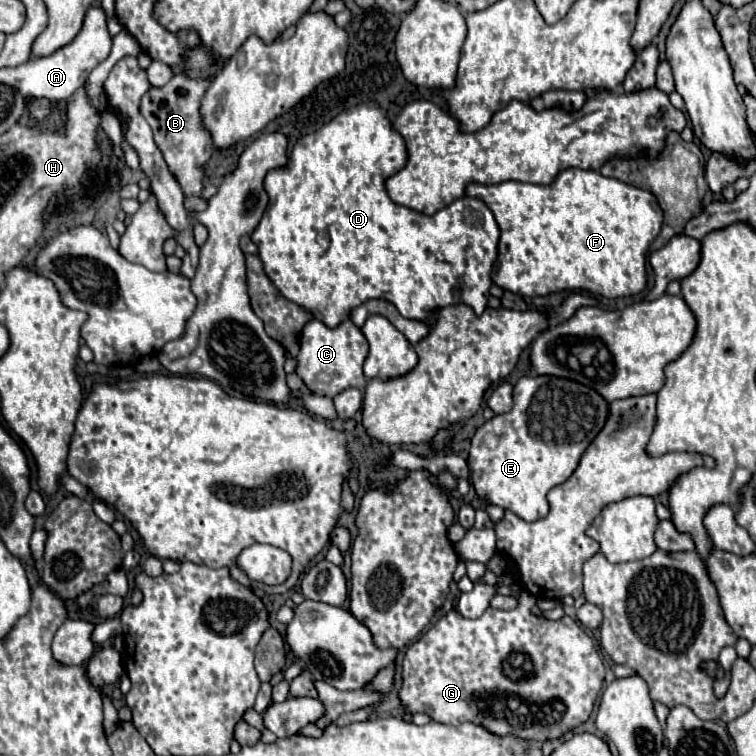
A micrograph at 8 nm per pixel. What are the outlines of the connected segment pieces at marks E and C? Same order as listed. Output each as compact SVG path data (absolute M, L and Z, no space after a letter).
M554 376L520 378L514 386L512 398L514 406L510 412L494 416L476 430L468 454L470 480L482 504L496 504L504 510L514 512L518 518L526 522L536 522L548 514L548 490L568 480L568 476L578 466L578 460L586 446L602 430L608 416L608 402L602 396L598 396L592 388Z
M310 320L300 338L300 354L296 356L298 368L296 374L304 384L318 396L336 396L346 388L364 390L366 376L362 364L368 354L368 342L358 326L352 320L342 322L338 328L326 328L320 320Z

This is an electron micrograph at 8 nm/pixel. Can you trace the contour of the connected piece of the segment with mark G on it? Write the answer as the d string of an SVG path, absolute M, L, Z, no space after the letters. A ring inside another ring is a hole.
M523 590L519 597L519 603L514 610L498 610L498 608L488 608L480 618L476 620L468 620L456 614L456 610L448 612L446 616L442 616L436 624L430 626L430 630L426 634L422 634L414 644L408 646L406 654L404 654L404 664L402 664L402 688L400 688L400 702L404 712L414 714L414 712L424 712L428 714L434 722L440 724L450 724L450 726L458 726L460 722L474 722L486 730L490 730L492 734L498 734L500 738L506 734L514 734L518 738L526 738L532 742L544 742L544 740L558 740L564 734L568 734L572 728L584 724L594 708L594 702L598 698L598 692L602 688L604 682L604 664L602 658L592 642L592 638L580 628L580 624L568 616L560 618L560 620L546 620L540 616L534 616L531 609L535 605L535 596L528 591Z

